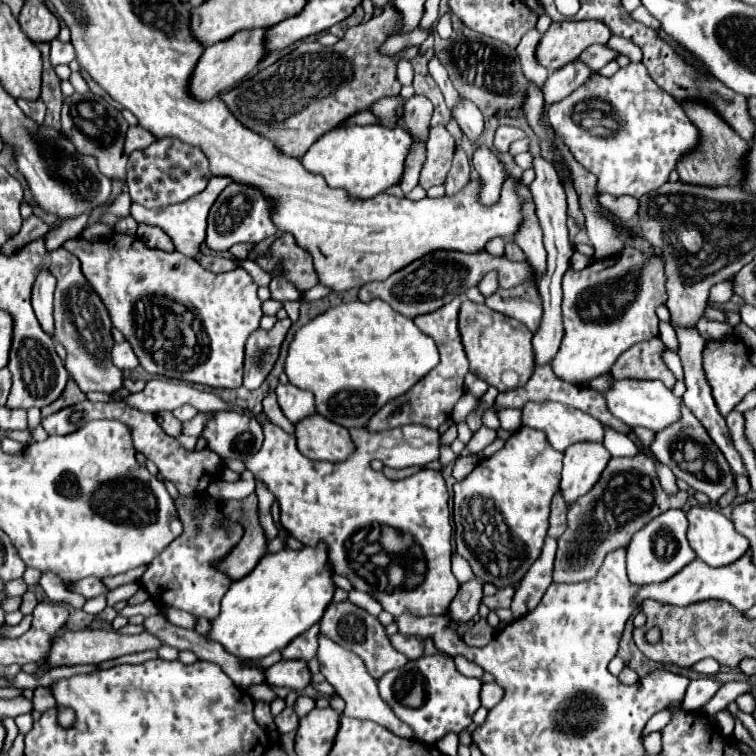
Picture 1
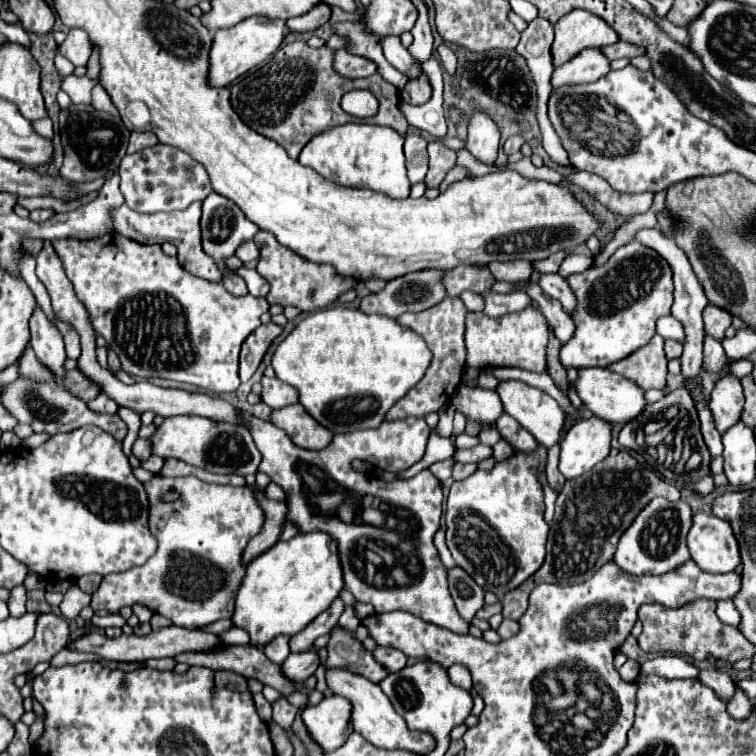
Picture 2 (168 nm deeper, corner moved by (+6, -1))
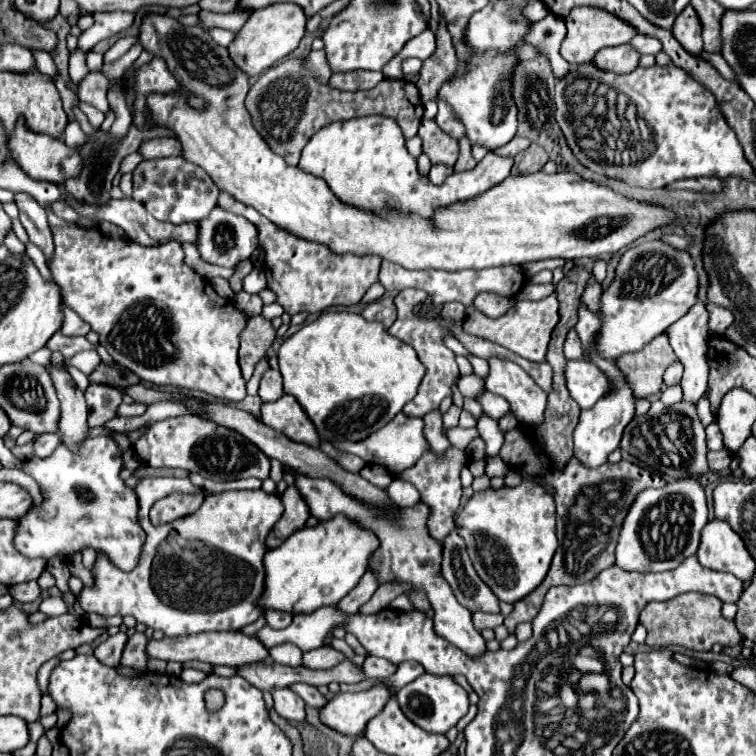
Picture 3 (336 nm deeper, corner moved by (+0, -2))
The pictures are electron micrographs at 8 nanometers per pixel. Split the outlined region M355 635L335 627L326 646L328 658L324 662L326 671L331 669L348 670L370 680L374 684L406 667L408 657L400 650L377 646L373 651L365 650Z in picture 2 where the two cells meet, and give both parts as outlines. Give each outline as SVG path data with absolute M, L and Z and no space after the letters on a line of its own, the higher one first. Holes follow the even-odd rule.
M335 627L331 633L330 641L326 646L328 658L324 662L326 671L331 669L348 670L370 680L374 684L388 676L378 662L374 661L372 651L365 650L360 641L356 641L355 635Z
M377 646L372 651L374 661L378 662L387 673L395 673L406 667L408 657L400 650L390 649L390 647Z

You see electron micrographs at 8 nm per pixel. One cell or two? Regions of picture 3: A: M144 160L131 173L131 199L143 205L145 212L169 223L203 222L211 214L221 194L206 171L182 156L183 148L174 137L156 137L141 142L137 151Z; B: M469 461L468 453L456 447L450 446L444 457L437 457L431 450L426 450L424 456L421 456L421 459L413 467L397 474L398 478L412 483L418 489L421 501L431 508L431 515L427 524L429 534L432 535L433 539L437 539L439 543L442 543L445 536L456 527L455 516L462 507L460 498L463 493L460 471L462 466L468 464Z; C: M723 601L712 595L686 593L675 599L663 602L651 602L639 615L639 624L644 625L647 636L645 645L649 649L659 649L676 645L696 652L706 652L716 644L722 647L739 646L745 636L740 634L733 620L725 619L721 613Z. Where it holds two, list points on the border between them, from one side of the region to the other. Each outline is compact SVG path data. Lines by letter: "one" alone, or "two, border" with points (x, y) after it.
A: two, border (181, 155), (168, 155), (166, 157), (144, 160)
B: one
C: one

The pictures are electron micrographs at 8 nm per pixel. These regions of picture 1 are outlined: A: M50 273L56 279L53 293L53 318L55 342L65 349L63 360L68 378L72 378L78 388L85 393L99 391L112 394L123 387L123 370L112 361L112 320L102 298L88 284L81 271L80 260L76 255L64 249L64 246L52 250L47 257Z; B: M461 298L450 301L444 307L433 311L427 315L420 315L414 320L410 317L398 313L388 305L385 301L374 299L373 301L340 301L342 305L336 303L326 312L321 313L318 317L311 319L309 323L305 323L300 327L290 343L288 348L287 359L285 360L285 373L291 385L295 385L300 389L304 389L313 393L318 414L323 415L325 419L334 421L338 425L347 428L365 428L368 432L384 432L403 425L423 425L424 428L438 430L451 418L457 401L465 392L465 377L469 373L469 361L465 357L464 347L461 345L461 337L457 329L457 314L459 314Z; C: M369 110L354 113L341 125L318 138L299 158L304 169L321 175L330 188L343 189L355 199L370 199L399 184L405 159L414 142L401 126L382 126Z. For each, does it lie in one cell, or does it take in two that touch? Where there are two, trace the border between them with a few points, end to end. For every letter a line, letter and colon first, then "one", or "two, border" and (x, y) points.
A: one
B: two, border (414, 320), (435, 344), (439, 361), (401, 395), (383, 404), (367, 420), (365, 427)
C: two, border (379, 124), (352, 123), (344, 125)

